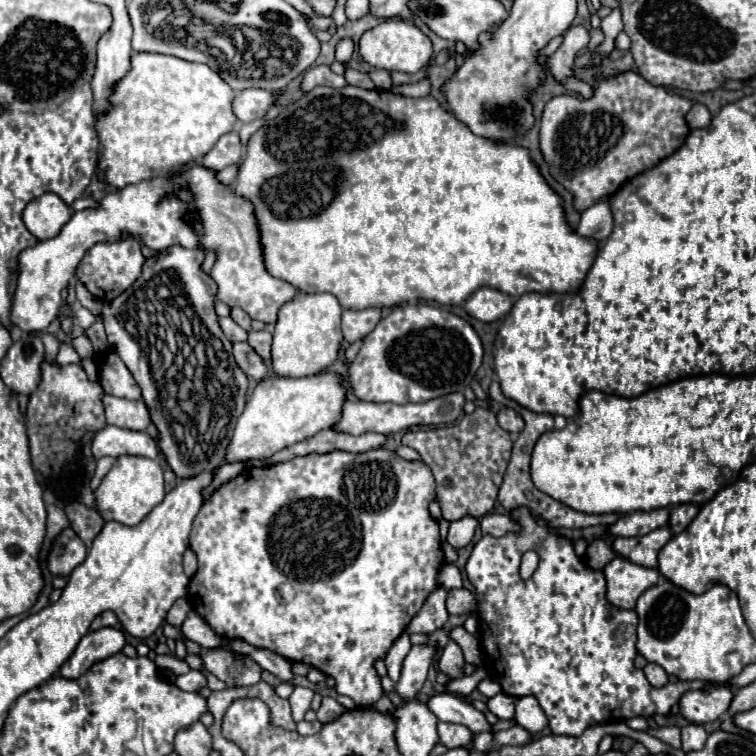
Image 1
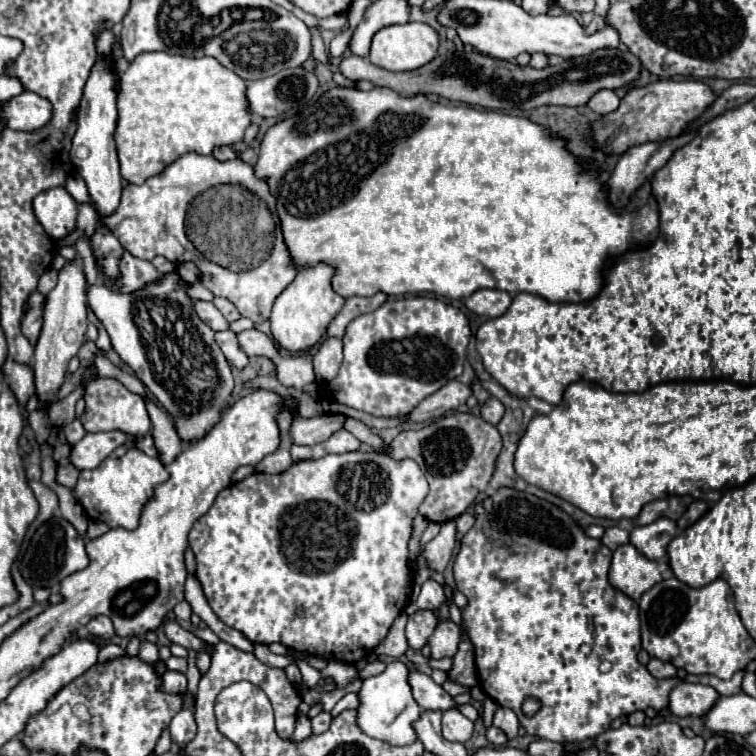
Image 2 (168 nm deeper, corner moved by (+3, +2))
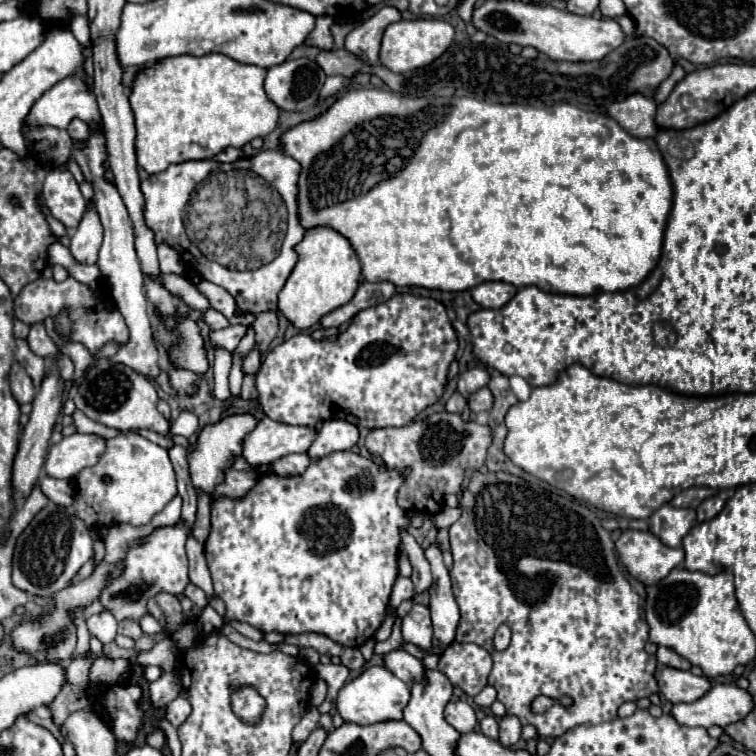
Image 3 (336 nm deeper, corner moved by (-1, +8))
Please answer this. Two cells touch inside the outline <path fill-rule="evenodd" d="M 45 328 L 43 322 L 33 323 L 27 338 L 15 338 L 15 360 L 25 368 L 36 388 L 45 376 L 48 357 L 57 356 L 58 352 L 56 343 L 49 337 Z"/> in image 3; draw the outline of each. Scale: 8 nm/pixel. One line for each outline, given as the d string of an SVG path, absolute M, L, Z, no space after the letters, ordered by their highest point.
M38 322L30 325L29 334L26 338L27 344L33 353L44 357L48 361L48 357L57 356L58 347L53 339L49 337L45 323Z
M15 338L15 342L15 360L25 368L29 377L33 379L33 384L38 388L39 384L41 384L41 380L43 380L43 377L45 376L47 361L44 357L31 351L26 338Z

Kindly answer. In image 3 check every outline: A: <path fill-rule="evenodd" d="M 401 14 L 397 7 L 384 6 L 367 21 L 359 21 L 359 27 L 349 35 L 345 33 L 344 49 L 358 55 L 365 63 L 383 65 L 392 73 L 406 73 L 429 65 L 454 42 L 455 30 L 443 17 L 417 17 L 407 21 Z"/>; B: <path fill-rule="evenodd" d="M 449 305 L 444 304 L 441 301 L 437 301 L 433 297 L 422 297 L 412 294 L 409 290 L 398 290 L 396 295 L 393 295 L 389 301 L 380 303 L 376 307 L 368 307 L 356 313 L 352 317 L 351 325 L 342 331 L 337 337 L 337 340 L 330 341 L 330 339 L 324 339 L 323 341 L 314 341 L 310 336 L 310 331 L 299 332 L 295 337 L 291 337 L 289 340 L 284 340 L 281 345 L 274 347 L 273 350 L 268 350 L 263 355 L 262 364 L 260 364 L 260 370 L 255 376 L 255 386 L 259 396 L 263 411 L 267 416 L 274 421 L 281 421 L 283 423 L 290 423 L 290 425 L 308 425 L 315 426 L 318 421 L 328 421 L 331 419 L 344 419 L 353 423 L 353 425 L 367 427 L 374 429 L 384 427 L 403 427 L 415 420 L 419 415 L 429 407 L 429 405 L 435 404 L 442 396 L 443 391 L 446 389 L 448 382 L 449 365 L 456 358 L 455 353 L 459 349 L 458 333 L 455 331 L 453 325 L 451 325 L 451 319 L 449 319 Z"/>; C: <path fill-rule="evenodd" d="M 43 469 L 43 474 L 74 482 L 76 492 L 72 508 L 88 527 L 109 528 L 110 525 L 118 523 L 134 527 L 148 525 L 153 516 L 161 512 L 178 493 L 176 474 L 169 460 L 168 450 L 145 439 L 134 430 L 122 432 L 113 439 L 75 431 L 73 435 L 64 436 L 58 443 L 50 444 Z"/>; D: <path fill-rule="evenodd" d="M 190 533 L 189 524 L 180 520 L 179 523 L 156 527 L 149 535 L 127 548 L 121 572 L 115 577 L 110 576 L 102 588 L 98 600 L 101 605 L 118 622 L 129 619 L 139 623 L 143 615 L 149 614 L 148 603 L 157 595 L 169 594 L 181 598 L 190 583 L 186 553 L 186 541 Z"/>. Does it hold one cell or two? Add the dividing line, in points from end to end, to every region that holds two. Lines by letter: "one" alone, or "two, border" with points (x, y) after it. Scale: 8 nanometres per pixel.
A: two, border (402, 18), (391, 22), (382, 32), (378, 63)
B: one
C: two, border (107, 439), (105, 449), (98, 460), (92, 466), (83, 468), (73, 480)
D: one

